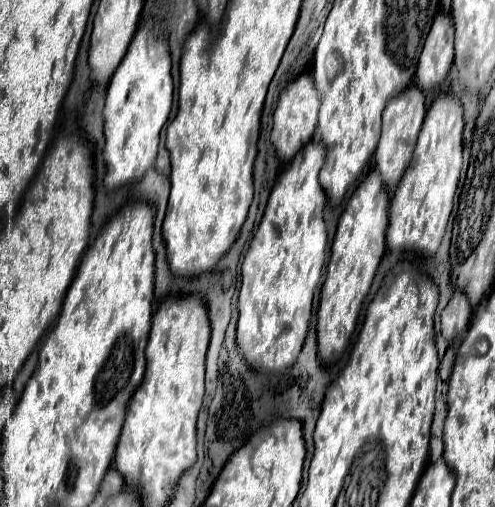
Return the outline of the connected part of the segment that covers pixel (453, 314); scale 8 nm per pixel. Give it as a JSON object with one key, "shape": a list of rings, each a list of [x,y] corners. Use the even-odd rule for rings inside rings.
{"shape":[[[456,289],[446,309],[442,311],[442,337],[446,341],[452,341],[454,337],[462,335],[468,329],[470,315],[472,315],[472,307],[466,293]]]}

